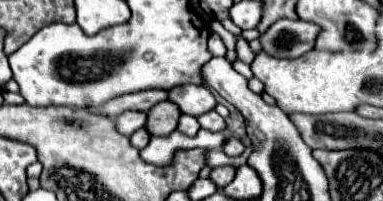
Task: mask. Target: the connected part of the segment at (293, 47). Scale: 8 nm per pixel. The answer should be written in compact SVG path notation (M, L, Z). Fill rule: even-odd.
M280 19L264 35L260 35L262 49L276 57L300 57L304 51L314 47L318 27L314 23L304 23L300 19Z

